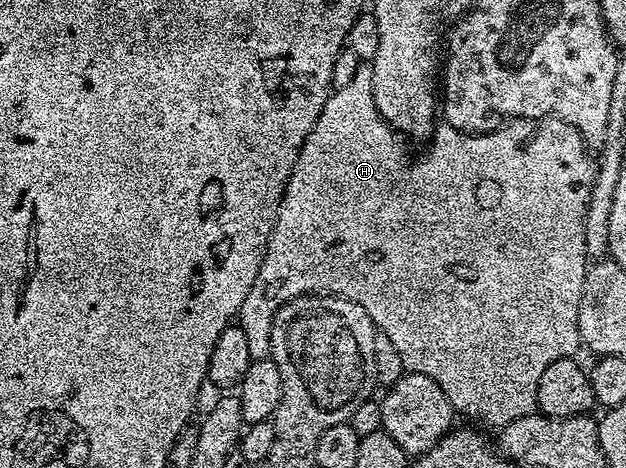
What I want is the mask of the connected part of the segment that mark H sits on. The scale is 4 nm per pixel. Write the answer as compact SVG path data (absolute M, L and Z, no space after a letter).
M363 63L347 86L334 90L327 98L313 131L309 131L297 155L297 163L293 163L293 171L287 180L273 231L267 240L267 250L263 253L259 274L245 303L241 303L239 308L238 328L243 340L247 342L252 358L267 359L271 355L271 324L275 312L285 302L308 295L350 297L353 303L365 307L376 330L389 337L402 359L404 370L428 375L437 382L450 399L452 408L460 414L467 413L495 425L494 428L502 428L511 421L511 408L515 404L523 405L536 396L539 379L547 367L562 357L574 358L575 348L580 348L579 304L589 264L583 220L587 214L588 177L593 169L592 158L591 161L587 158L588 150L584 139L571 125L564 125L558 119L516 119L494 131L478 135L459 133L450 127L440 128L432 134L429 143L431 147L423 155L413 159L402 145L404 142L400 134L377 111L372 89L370 64Z

